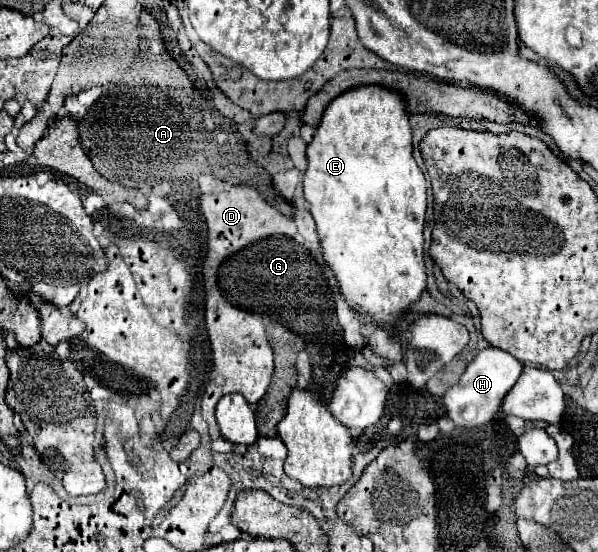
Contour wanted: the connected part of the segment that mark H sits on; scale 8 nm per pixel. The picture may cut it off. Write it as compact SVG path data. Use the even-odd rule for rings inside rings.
M496 347L482 349L466 365L464 373L460 375L460 381L444 393L442 401L444 401L446 415L460 427L480 427L480 425L490 423L492 419L498 417L498 413L502 409L502 401L504 401L506 393L518 381L520 371L522 371L522 363L518 359L514 359L510 353L496 349Z

